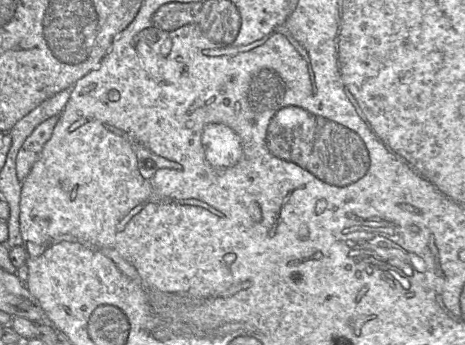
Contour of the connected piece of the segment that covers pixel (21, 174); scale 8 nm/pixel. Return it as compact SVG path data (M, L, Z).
M55 115L43 121L24 141L16 160L17 177L20 182L23 182L30 173L59 118L60 115Z

